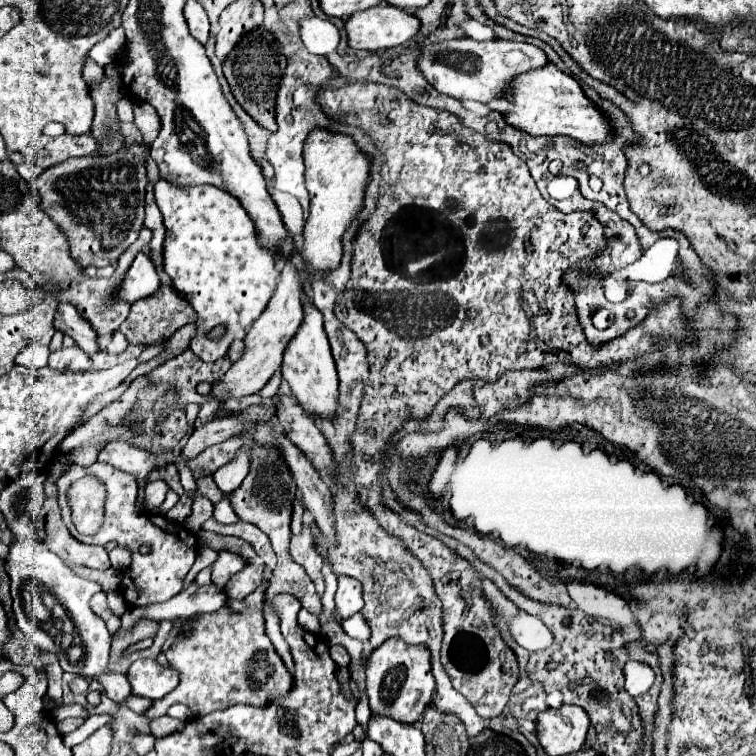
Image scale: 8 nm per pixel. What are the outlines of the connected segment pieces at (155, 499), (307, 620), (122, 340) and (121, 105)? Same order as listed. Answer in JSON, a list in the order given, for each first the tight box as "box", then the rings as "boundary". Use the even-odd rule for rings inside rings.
[{"box":[145,480,167,510],"boundary":[[[153,480],[145,486],[145,500],[147,500],[147,508],[149,510],[157,510],[161,508],[165,494],[167,494],[167,482],[165,480]]]},{"box":[298,608,321,633],"boundary":[[[301,608],[299,611],[298,622],[304,630],[309,632],[311,631],[312,633],[319,633],[321,630],[318,616],[309,613],[305,608]]]},{"box":[105,330,129,352],"boundary":[[[117,330],[117,332],[113,334],[113,338],[111,338],[111,342],[107,344],[107,348],[105,348],[105,350],[107,350],[107,352],[121,352],[127,344],[129,344],[129,342],[127,342],[127,338]]]},{"box":[117,100,133,123],"boundary":[[[119,100],[117,102],[117,116],[121,123],[133,122],[133,106],[129,100]]]}]

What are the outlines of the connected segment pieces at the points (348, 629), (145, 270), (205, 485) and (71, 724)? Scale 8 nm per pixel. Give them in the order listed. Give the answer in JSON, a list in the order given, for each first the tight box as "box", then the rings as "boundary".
[{"box":[341,612,371,642],"boundary":[[[361,612],[353,614],[351,618],[345,618],[341,622],[341,626],[343,626],[343,630],[345,630],[345,634],[349,638],[357,638],[361,642],[367,642],[371,638],[371,626],[367,624],[367,620],[365,620],[365,616]]]},{"box":[119,252,161,302],"boundary":[[[139,252],[135,262],[131,264],[127,276],[123,278],[123,284],[119,288],[119,298],[127,302],[135,302],[139,298],[151,296],[161,286],[159,274],[155,270],[155,264],[149,256],[149,252]]]},{"box":[196,476,223,502],"boundary":[[[203,476],[196,481],[196,492],[204,497],[213,500],[213,502],[219,502],[223,498],[223,492],[217,488],[217,484],[211,480],[213,476]]]},{"box":[57,717,85,735],"boundary":[[[80,717],[65,719],[57,724],[57,729],[62,735],[68,734],[77,729],[81,724],[83,724],[84,721],[85,719]]]}]

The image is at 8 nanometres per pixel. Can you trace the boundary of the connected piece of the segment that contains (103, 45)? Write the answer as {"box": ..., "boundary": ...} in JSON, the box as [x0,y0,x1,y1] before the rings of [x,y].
{"box":[91,28,125,68],"boundary":[[[115,28],[103,42],[95,44],[93,50],[91,50],[91,58],[103,68],[111,62],[115,62],[123,50],[123,44],[125,44],[125,34],[123,34],[123,28]]]}

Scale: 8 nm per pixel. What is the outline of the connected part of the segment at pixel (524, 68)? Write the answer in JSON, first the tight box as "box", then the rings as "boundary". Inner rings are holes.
{"box":[419,38,549,104],"boundary":[[[457,38],[449,42],[429,44],[421,50],[419,56],[419,68],[423,70],[423,76],[427,78],[427,82],[431,82],[433,88],[459,100],[477,100],[483,104],[503,98],[511,86],[511,80],[515,80],[517,76],[539,70],[547,64],[549,58],[541,48],[525,42],[507,40],[477,42],[471,38]]]}

